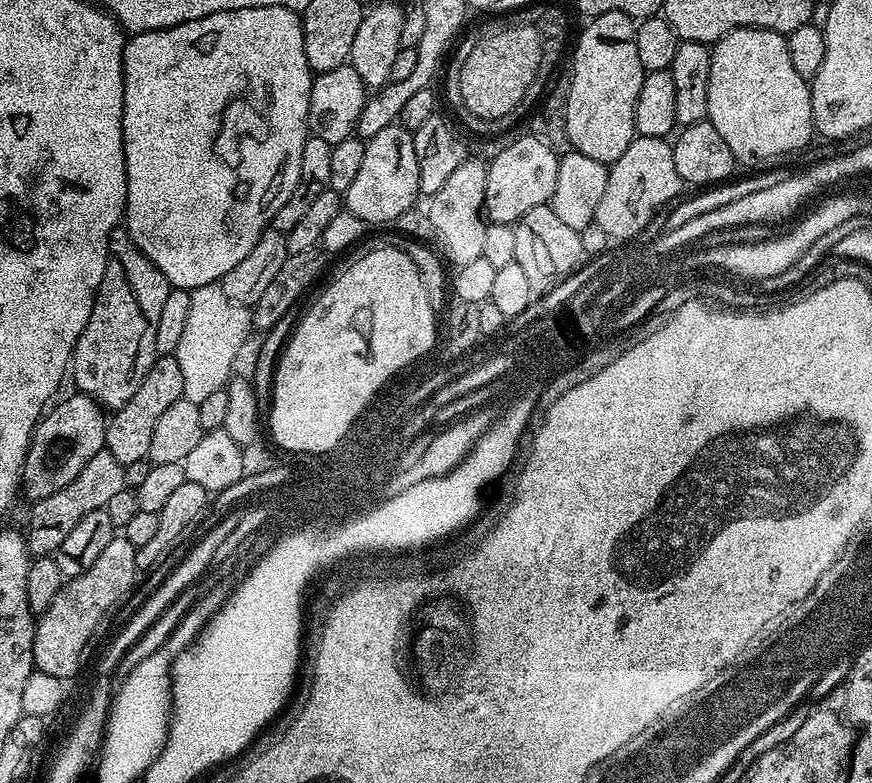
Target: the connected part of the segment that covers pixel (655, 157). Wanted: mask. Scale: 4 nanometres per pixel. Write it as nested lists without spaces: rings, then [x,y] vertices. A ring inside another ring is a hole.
[[[637,136],[630,146],[626,146],[622,158],[618,158],[608,169],[606,191],[598,202],[594,223],[606,230],[609,241],[632,240],[655,218],[656,211],[663,204],[671,205],[677,199],[675,196],[680,188],[682,181],[674,167],[671,143],[663,136]]]

